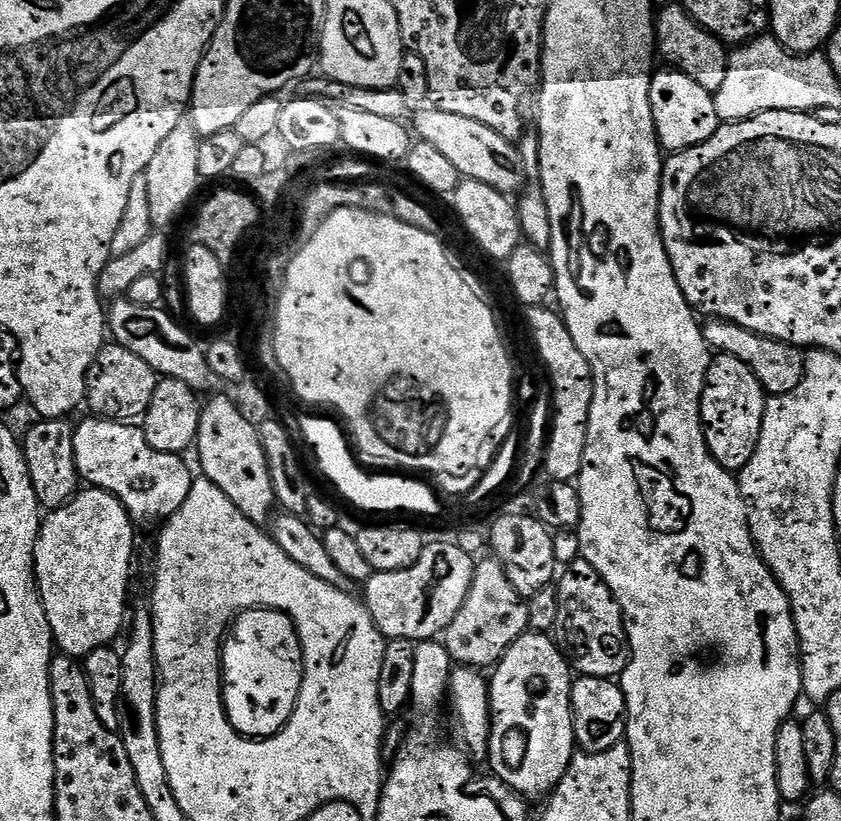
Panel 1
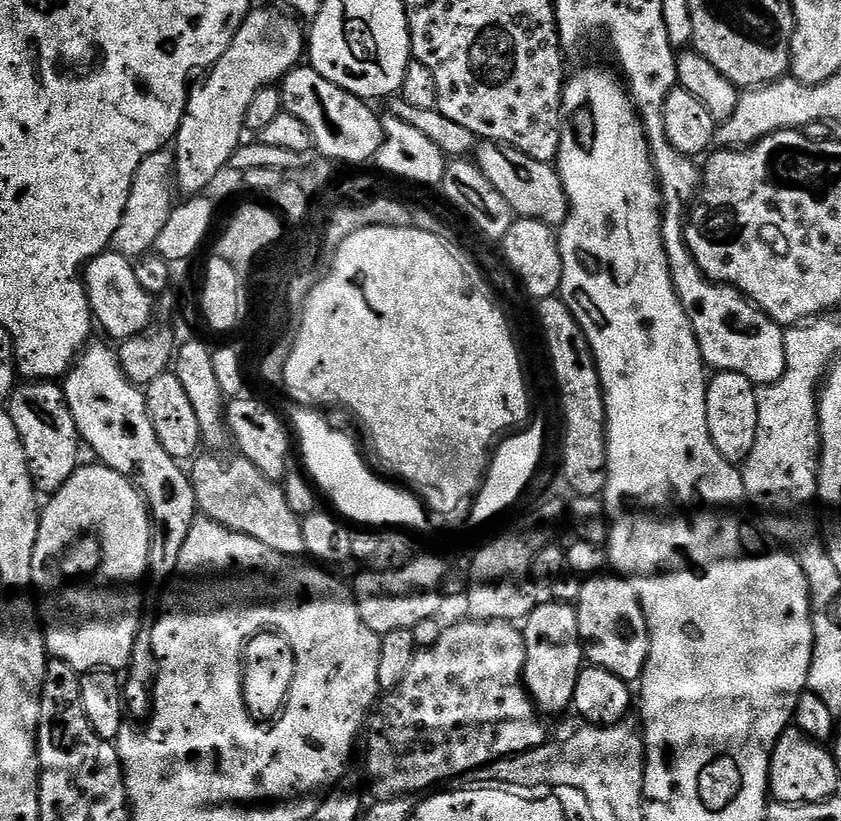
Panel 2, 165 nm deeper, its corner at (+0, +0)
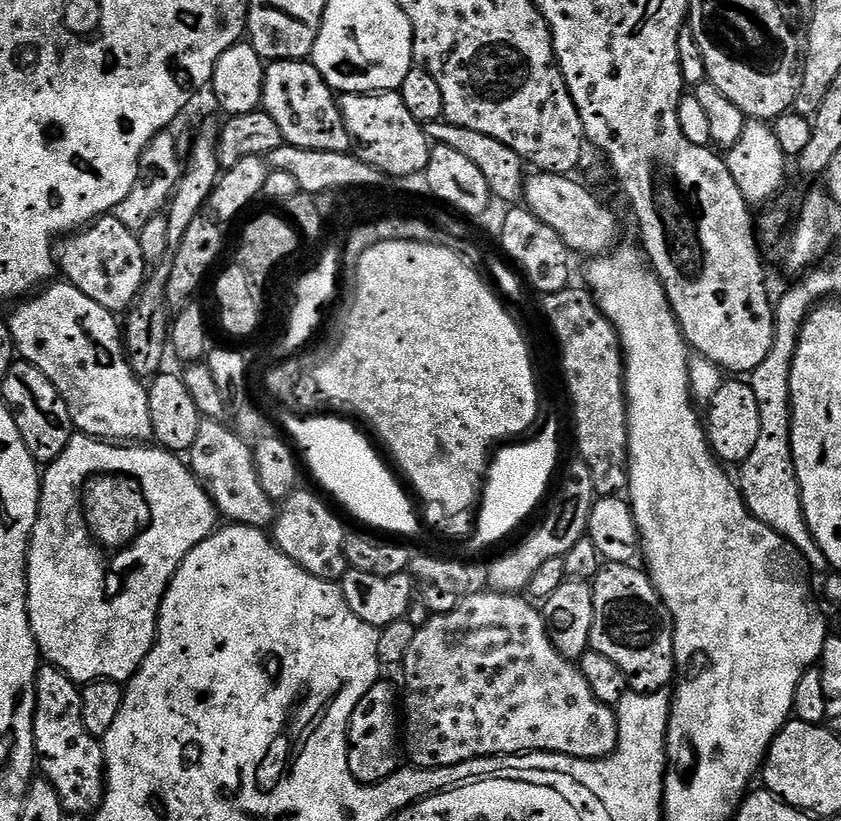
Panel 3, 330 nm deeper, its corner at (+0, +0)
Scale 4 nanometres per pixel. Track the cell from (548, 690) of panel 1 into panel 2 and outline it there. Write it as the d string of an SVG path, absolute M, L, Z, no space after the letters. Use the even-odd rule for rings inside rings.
M537 603L536 609L523 621L522 631L526 652L524 684L537 709L551 717L572 708L574 686L578 686L578 674L585 667L586 657L578 634L575 607L571 604L547 603Z

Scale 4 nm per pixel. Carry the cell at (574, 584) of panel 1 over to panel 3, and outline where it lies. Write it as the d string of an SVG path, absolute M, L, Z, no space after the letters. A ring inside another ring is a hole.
M605 563L591 581L594 622L590 648L606 654L606 658L626 674L631 691L663 692L676 675L672 616L665 604L661 604L647 571L637 568L632 564Z

